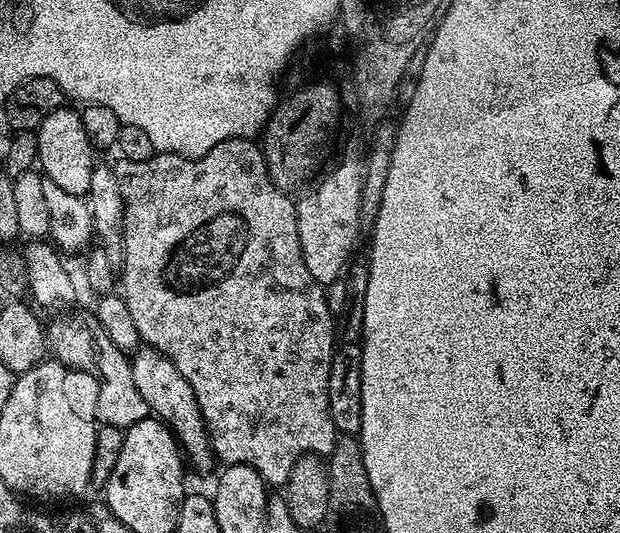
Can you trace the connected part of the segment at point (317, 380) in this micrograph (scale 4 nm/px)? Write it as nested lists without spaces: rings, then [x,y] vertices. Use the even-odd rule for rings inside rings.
[[[235,138],[232,140],[224,140],[218,145],[218,153],[214,154],[215,160],[215,171],[218,174],[222,174],[220,178],[220,184],[222,184],[222,192],[220,194],[204,194],[202,198],[206,198],[206,200],[202,200],[202,204],[198,202],[198,204],[194,204],[194,198],[190,200],[190,198],[186,198],[188,202],[186,202],[186,206],[182,208],[180,206],[180,212],[176,212],[176,214],[170,214],[168,212],[168,208],[164,210],[162,208],[162,212],[154,212],[154,208],[150,210],[150,208],[144,208],[144,210],[134,210],[136,212],[136,216],[130,220],[130,224],[123,224],[123,226],[130,226],[130,230],[123,230],[123,232],[130,232],[130,234],[123,234],[123,238],[130,238],[130,240],[136,240],[136,252],[130,252],[130,276],[122,278],[122,286],[124,286],[124,290],[122,290],[123,297],[125,299],[126,305],[128,306],[129,314],[132,316],[132,322],[136,322],[136,330],[138,331],[139,337],[149,347],[155,348],[156,350],[160,350],[173,364],[176,366],[176,370],[180,370],[180,374],[184,374],[184,378],[187,382],[192,386],[192,390],[194,391],[194,397],[198,400],[198,406],[202,409],[202,420],[204,421],[204,425],[206,424],[206,428],[210,431],[210,436],[208,435],[208,443],[212,449],[213,455],[215,457],[218,456],[222,459],[221,463],[223,465],[228,464],[251,464],[252,467],[256,469],[256,471],[260,474],[260,478],[266,481],[267,485],[274,486],[274,484],[278,484],[278,486],[284,486],[288,482],[288,478],[292,474],[292,466],[296,466],[296,462],[301,456],[309,456],[311,454],[315,456],[321,456],[323,458],[329,457],[330,452],[334,449],[334,444],[338,441],[339,431],[338,427],[334,425],[332,422],[332,414],[330,413],[330,407],[328,406],[328,374],[330,373],[330,362],[329,359],[323,358],[323,360],[313,360],[313,356],[318,352],[318,340],[314,336],[322,336],[326,332],[326,323],[332,319],[332,313],[327,308],[327,297],[324,295],[323,285],[319,284],[317,280],[312,278],[312,274],[308,270],[308,266],[304,262],[304,258],[302,257],[302,243],[298,240],[298,218],[296,215],[296,204],[292,199],[289,200],[287,193],[283,191],[283,189],[279,188],[277,184],[274,183],[269,171],[267,161],[262,160],[262,152],[260,149],[254,145],[254,142],[247,142],[242,138]],[[208,196],[212,196],[212,198],[218,198],[218,202],[216,200],[212,200],[212,204],[208,204]]]

